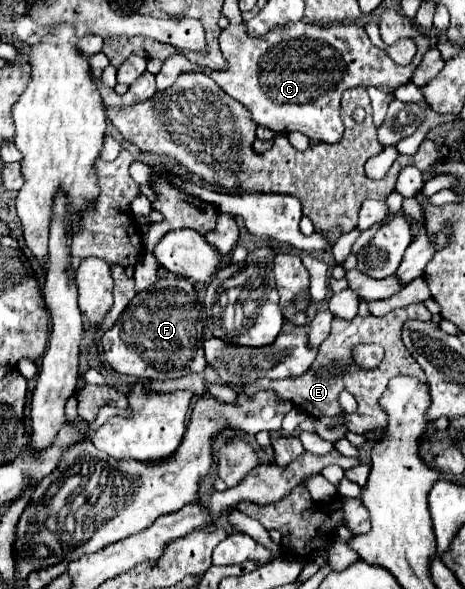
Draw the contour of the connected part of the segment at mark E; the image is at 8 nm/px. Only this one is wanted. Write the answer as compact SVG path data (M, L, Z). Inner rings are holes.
M417 303L417 305L403 307L403 309L395 309L395 311L387 313L385 317L373 317L373 315L361 317L361 315L357 315L351 321L333 319L329 337L321 343L317 359L313 361L311 369L303 377L287 377L287 379L277 379L277 381L257 379L249 385L235 385L235 391L251 397L257 391L271 389L271 391L275 391L277 397L291 401L293 405L297 405L299 409L303 409L311 417L343 417L345 425L351 425L355 421L355 429L349 429L351 433L363 435L369 429L385 429L387 415L379 409L379 397L383 395L387 381L395 375L409 375L409 377L419 377L421 381L425 381L421 367L411 357L411 353L407 353L407 347L401 341L401 327L407 319L431 321L431 313L427 311L427 307L423 303ZM361 343L377 343L385 349L385 359L381 361L381 365L377 369L361 371L353 363L351 347L361 345ZM341 391L349 391L357 399L355 413L343 413L343 409L339 405L339 393Z

